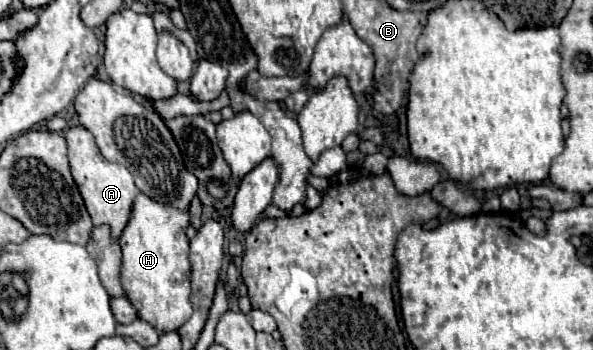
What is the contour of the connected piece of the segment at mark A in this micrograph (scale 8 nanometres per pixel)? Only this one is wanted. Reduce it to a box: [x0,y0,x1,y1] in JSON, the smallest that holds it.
[64,125,138,239]

